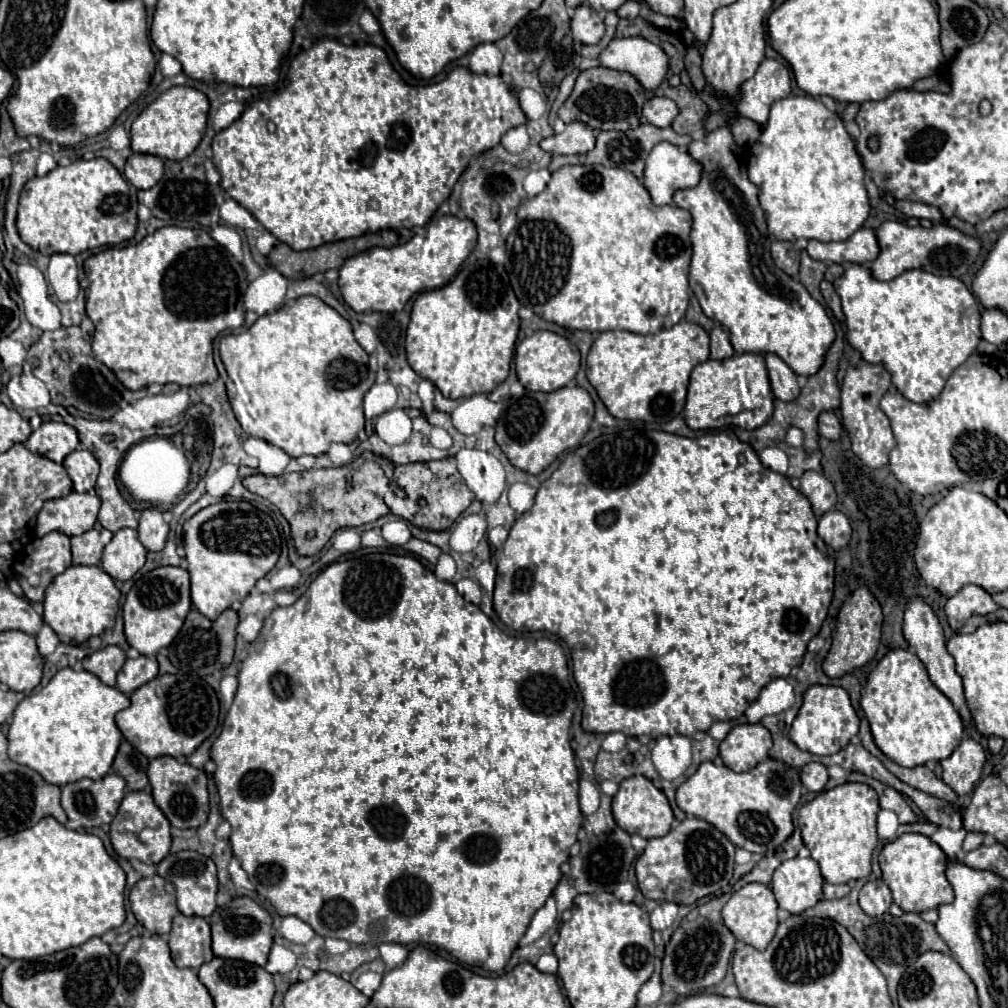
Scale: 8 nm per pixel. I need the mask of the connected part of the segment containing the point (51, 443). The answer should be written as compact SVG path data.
M42 423L26 441L26 447L32 453L44 455L54 463L62 463L64 457L78 447L78 433L66 423Z

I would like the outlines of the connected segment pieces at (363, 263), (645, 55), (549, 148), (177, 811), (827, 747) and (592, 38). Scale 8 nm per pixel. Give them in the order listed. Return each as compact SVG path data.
M454 215L434 217L422 233L408 243L396 247L372 247L356 257L346 259L340 269L340 291L344 301L358 313L364 311L402 311L412 295L446 285L476 247L476 225L472 219L458 219Z
M642 37L612 39L598 61L602 67L632 73L644 89L656 89L668 71L666 53Z
M574 121L574 123L568 123L560 135L542 139L540 147L546 153L572 155L572 153L586 153L586 151L594 149L594 141L596 141L596 137L594 137L592 127L584 125L582 121Z
M158 757L152 759L148 765L148 779L152 787L152 797L156 805L162 809L166 819L172 823L172 827L178 829L190 829L200 827L208 819L208 791L206 791L206 773L188 765L180 763L174 757Z
M812 685L804 693L804 703L792 723L788 737L802 749L814 755L834 755L842 747L850 743L850 739L858 733L860 721L856 711L850 705L850 697L842 687L834 685Z
M590 5L576 7L576 15L570 23L574 41L582 45L596 45L604 35L604 21Z

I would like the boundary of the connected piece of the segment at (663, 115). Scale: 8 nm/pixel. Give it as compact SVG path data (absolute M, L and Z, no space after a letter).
M652 97L644 103L644 117L648 123L656 127L670 127L676 115L678 115L678 107L668 97Z

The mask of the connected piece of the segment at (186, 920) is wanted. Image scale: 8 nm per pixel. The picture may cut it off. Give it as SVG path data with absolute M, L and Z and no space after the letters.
M178 913L174 917L172 931L170 931L170 949L174 955L174 963L178 967L188 967L188 969L196 971L202 963L212 961L214 955L210 949L210 925L208 925L208 921L202 917L184 917L182 913Z

